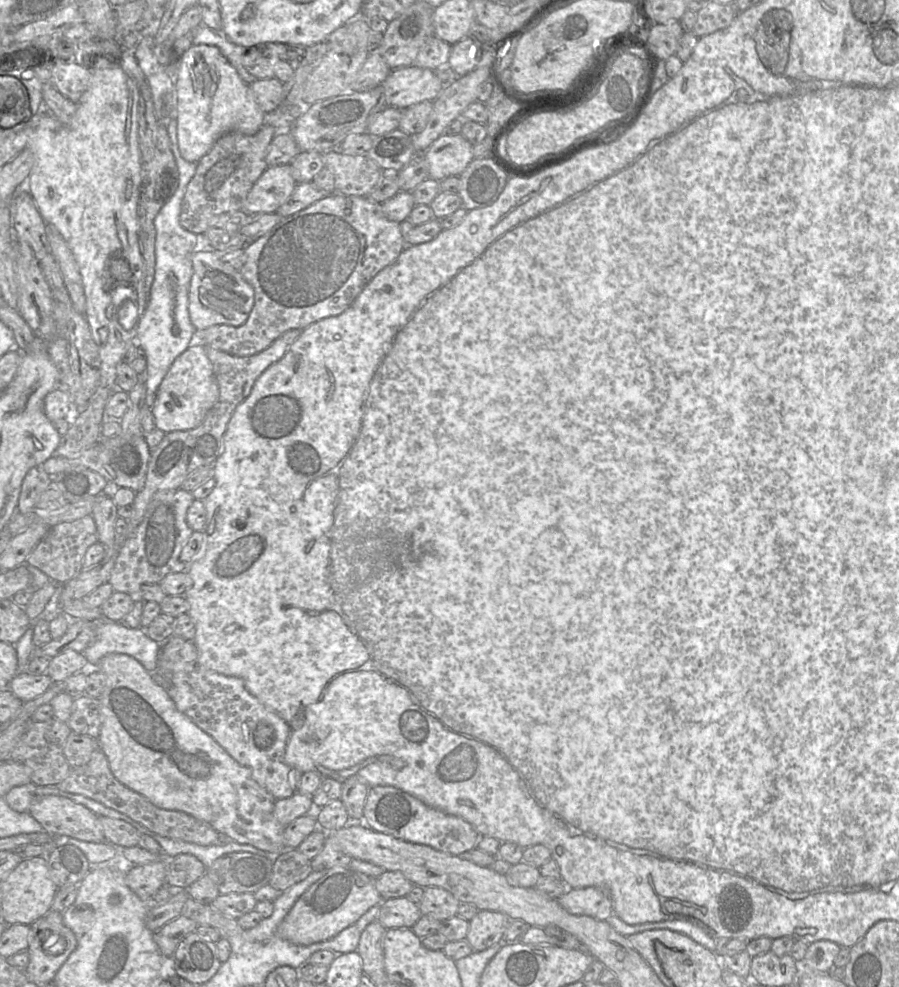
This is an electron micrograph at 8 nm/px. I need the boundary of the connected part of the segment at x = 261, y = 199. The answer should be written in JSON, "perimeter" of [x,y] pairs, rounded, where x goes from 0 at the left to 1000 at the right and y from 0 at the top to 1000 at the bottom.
{"perimeter":[[[323,166],[298,169],[281,187],[269,213],[276,217],[307,216],[329,188]]]}

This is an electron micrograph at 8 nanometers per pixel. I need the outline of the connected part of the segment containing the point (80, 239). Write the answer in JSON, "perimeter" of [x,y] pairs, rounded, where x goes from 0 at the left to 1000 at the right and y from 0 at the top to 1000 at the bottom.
{"perimeter":[[[121,68],[102,71],[98,89],[85,104],[86,110],[77,124],[68,125],[58,116],[51,113],[44,122],[39,134],[33,139],[30,149],[38,158],[39,164],[30,180],[27,190],[33,196],[39,204],[48,222],[52,227],[60,229],[72,242],[81,255],[86,265],[93,291],[96,301],[95,322],[101,334],[102,342],[109,352],[112,364],[111,391],[129,395],[129,371],[147,348],[147,343],[152,339],[154,327],[161,316],[164,305],[167,302],[169,288],[165,288],[160,274],[160,263],[154,247],[154,205],[157,186],[157,154],[155,151],[152,107],[155,104],[155,92],[143,76],[133,68]]]}

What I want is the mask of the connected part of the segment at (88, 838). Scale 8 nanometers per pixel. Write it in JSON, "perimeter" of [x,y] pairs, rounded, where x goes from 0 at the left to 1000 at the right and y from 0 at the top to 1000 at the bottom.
{"perimeter":[[[50,805],[33,817],[32,824],[46,835],[48,842],[58,847],[76,847],[90,852],[106,854],[117,852],[109,832],[109,826],[93,816],[87,815],[71,806]]]}

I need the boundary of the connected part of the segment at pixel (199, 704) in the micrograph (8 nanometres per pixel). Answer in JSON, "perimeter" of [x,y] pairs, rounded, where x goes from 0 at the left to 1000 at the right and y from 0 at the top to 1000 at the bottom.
{"perimeter":[[[196,643],[179,652],[176,675],[169,683],[197,718],[234,745],[266,774],[276,777],[280,788],[306,811],[330,803],[337,783],[317,771],[323,737],[309,723],[281,705],[268,687],[226,677],[215,649]]]}

